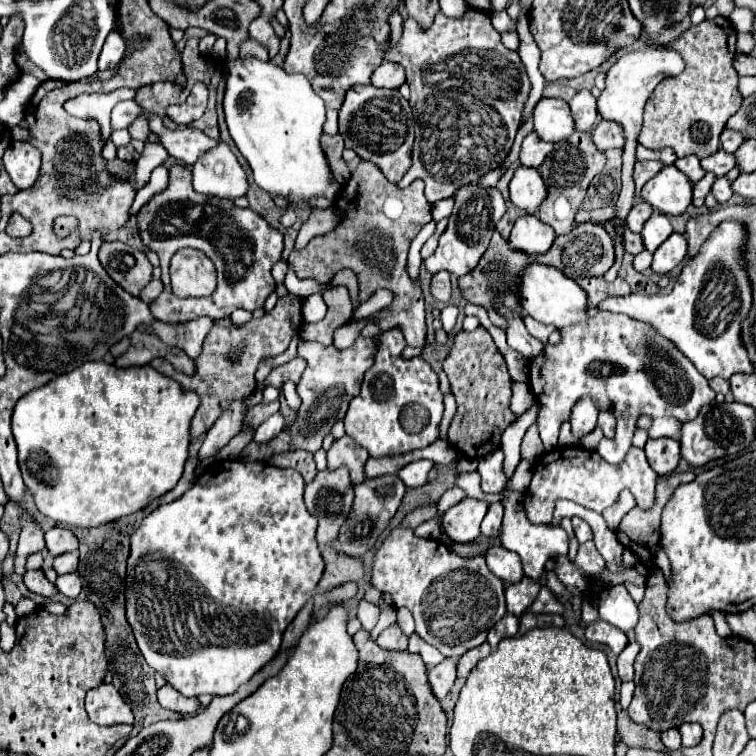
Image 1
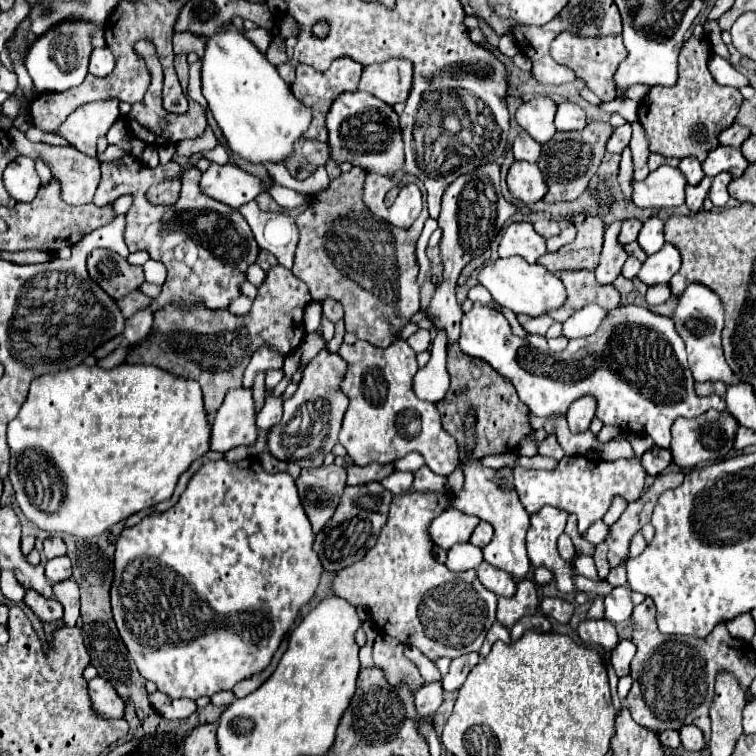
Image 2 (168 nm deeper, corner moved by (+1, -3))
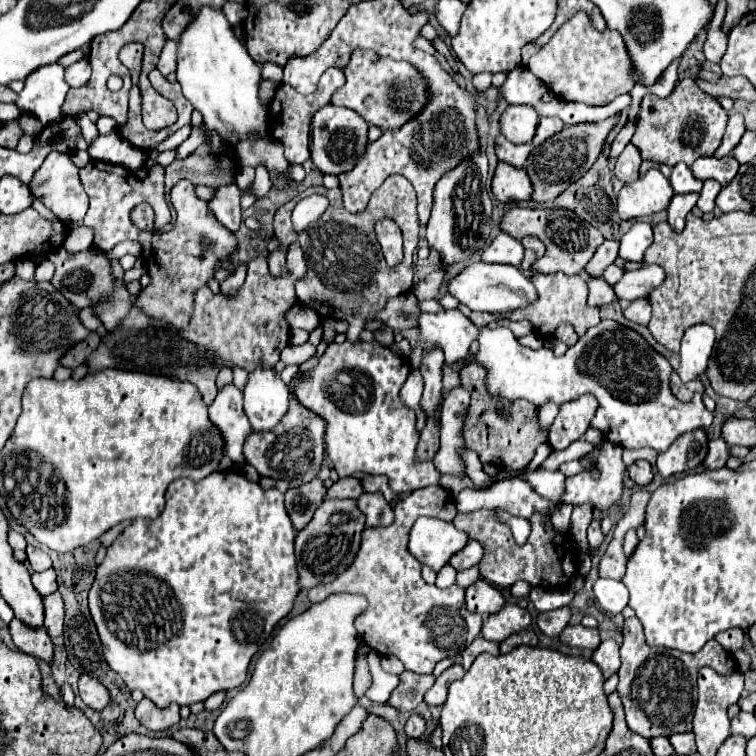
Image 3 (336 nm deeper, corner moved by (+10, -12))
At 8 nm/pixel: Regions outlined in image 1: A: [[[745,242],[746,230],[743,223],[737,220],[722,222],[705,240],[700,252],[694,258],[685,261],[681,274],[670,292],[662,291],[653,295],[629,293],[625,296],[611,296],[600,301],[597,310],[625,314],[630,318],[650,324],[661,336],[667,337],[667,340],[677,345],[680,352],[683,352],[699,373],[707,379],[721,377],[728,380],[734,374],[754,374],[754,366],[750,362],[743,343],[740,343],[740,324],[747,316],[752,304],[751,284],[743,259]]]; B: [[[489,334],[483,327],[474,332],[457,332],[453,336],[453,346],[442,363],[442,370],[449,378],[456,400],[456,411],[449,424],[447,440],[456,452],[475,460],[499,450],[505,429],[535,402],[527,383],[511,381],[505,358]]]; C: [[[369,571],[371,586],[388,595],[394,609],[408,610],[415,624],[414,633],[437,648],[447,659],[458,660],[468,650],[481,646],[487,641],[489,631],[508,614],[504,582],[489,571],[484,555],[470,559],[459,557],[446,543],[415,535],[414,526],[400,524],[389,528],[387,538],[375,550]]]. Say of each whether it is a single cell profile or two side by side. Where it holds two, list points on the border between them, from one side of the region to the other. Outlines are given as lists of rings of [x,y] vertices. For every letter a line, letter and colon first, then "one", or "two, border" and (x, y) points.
A: one
B: two, border (514, 383), (511, 386), (509, 408), (517, 416)
C: one

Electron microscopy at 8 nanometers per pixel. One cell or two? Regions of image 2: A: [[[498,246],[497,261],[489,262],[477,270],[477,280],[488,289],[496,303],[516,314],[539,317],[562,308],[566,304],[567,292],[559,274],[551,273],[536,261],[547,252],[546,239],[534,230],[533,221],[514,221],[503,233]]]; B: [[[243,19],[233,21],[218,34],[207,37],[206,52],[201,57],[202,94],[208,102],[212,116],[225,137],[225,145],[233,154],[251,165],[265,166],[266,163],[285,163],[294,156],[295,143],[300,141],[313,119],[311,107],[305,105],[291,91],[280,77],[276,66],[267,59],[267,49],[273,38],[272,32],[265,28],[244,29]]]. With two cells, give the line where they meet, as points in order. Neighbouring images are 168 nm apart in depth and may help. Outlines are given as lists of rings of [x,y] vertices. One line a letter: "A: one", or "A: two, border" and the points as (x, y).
A: two, border (500, 258), (519, 255), (528, 262), (535, 262)
B: two, border (233, 23), (249, 40), (265, 55)

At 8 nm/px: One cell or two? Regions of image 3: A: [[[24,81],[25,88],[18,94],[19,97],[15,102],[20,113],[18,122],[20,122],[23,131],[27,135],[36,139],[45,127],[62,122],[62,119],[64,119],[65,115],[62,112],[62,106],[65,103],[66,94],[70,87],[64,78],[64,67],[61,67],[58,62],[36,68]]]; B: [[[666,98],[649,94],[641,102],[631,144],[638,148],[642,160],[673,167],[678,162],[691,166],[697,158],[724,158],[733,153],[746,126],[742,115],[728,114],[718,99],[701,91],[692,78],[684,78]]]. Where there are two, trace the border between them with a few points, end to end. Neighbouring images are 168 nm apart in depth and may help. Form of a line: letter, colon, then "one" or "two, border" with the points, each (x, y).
A: two, border (20, 114), (27, 112), (44, 128)
B: two, border (729, 114), (726, 119), (723, 135), (714, 154)

